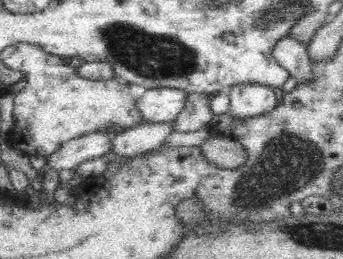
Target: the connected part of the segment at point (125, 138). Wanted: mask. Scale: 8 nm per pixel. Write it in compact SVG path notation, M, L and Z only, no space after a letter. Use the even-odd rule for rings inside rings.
M149 123L118 133L111 140L109 153L119 159L137 158L161 147L163 140L173 134L171 123Z

